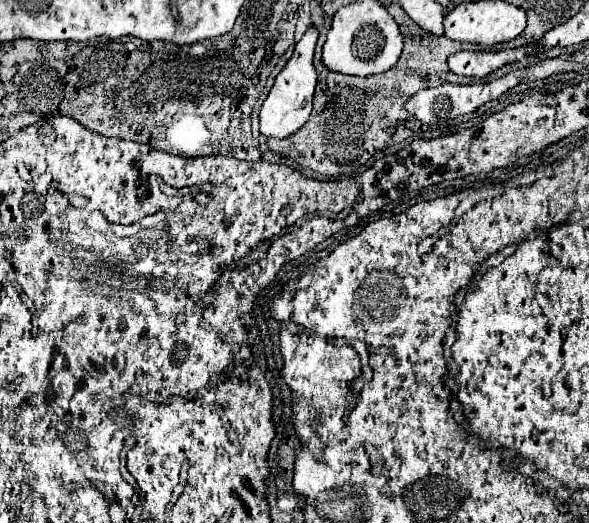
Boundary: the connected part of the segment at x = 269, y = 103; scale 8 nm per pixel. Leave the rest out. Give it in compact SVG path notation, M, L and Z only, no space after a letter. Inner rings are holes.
M311 26L303 38L297 42L295 52L291 60L285 64L285 68L279 72L275 78L275 84L265 98L261 112L259 112L259 130L263 136L273 136L273 138L287 138L293 132L297 132L311 114L311 102L313 102L313 92L317 84L317 72L313 68L313 54L315 54L315 44L317 44L317 28Z

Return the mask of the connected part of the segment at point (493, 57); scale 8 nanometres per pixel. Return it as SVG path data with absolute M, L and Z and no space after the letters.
M507 48L507 50L499 50L499 52L457 52L451 54L447 64L449 70L453 74L459 76L487 76L495 70L499 70L501 66L521 60L525 56L525 48Z

